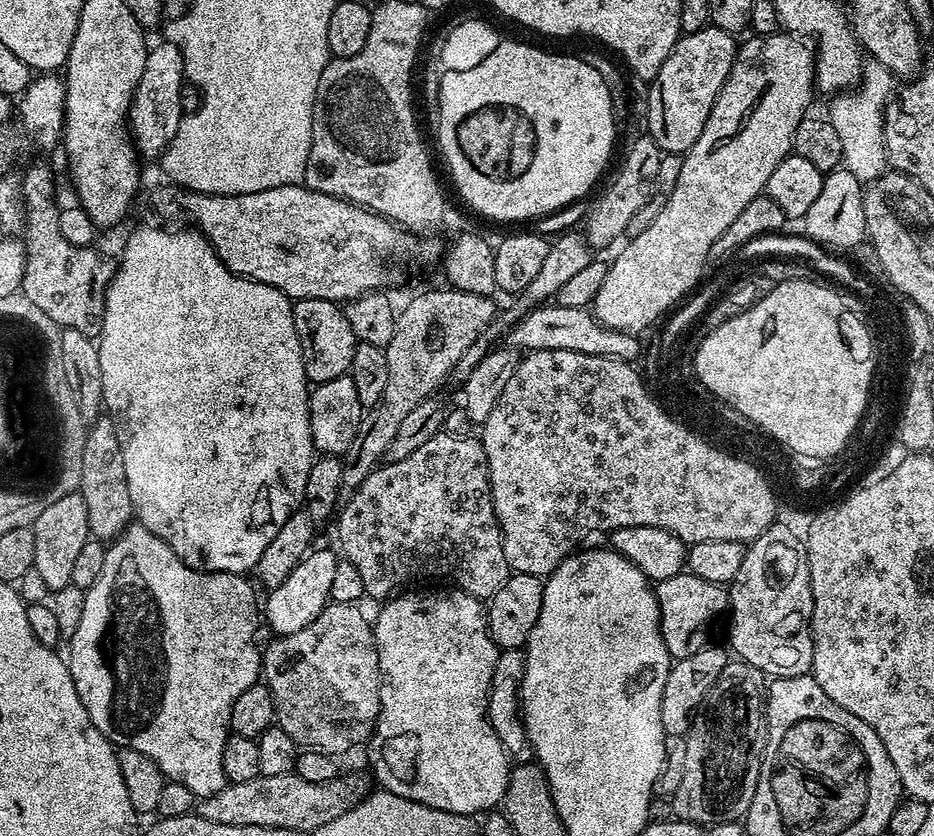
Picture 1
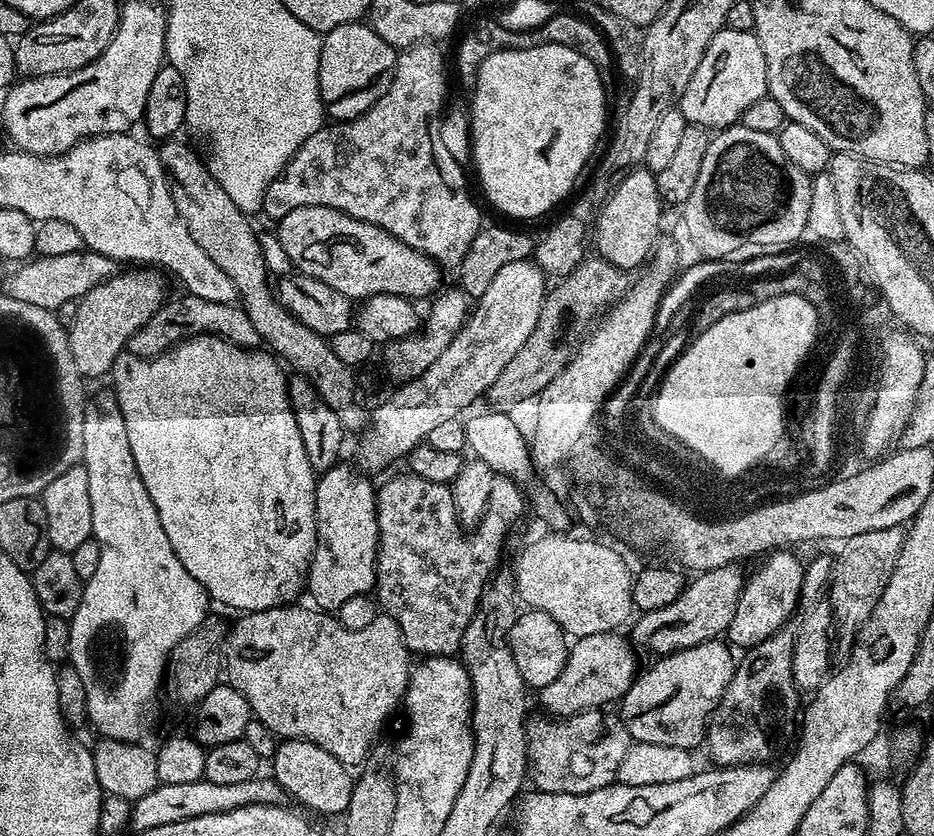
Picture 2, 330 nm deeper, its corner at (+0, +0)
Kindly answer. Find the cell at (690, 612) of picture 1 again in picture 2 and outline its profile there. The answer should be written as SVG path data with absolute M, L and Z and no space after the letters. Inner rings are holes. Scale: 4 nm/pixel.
M619 631L606 634L590 634L579 637L569 647L566 666L562 666L562 674L550 682L550 686L539 689L540 704L547 715L552 718L567 718L586 712L590 708L603 709L604 704L623 700L626 690L636 681L638 652L630 643L627 635Z

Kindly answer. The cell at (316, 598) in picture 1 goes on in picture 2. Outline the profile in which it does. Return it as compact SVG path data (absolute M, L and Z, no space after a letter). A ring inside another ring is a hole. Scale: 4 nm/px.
M338 462L330 470L326 470L316 482L316 548L312 551L312 564L308 568L308 578L306 581L307 595L312 595L311 603L320 610L337 610L344 602L349 601L354 595L369 595L376 586L376 551L380 542L378 530L378 514L376 513L376 493L377 489L372 488L372 484L364 472L357 470L351 463Z

